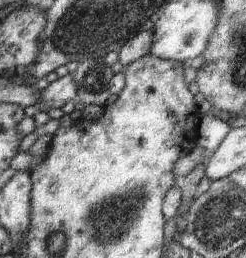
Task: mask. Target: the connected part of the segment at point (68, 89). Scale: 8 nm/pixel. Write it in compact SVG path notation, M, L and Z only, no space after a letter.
M68 74L65 77L57 79L54 83L51 83L49 87L40 91L40 100L33 107L27 107L24 109L24 116L33 118L41 107L44 107L46 111L48 108L62 108L70 101L77 100L77 87L75 87L75 81L73 77Z

